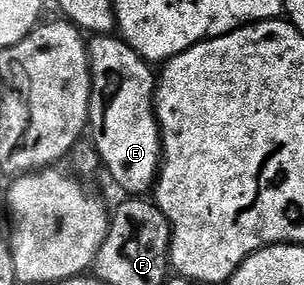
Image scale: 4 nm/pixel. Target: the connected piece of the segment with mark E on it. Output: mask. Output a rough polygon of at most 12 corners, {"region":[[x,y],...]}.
{"region":[[117,35],[87,41],[91,143],[145,195],[161,172],[155,69]]}

